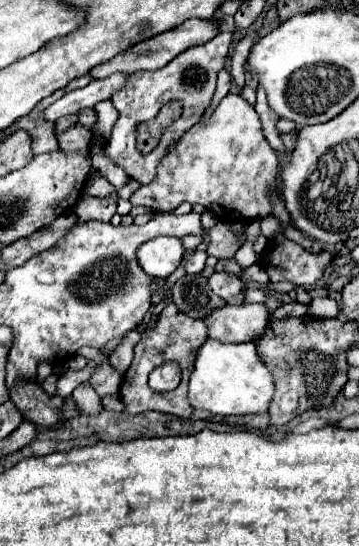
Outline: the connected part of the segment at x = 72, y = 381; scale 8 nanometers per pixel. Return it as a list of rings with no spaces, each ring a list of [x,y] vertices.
[[[89,361],[87,367],[83,367],[83,369],[79,369],[79,371],[71,371],[71,369],[69,369],[67,373],[63,373],[63,375],[59,377],[59,381],[57,381],[57,395],[59,395],[59,397],[69,397],[77,385],[89,381],[89,377],[93,375],[95,369],[97,369],[97,365],[95,365],[93,361]]]

